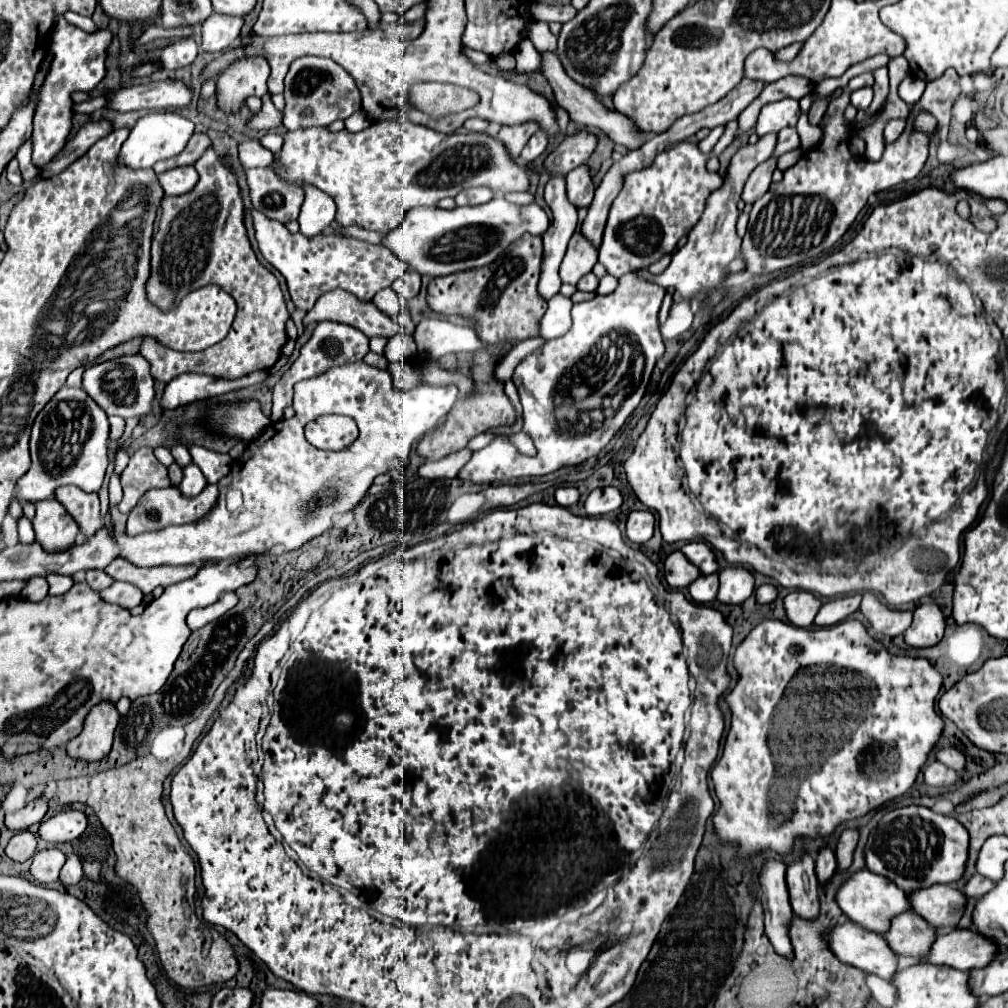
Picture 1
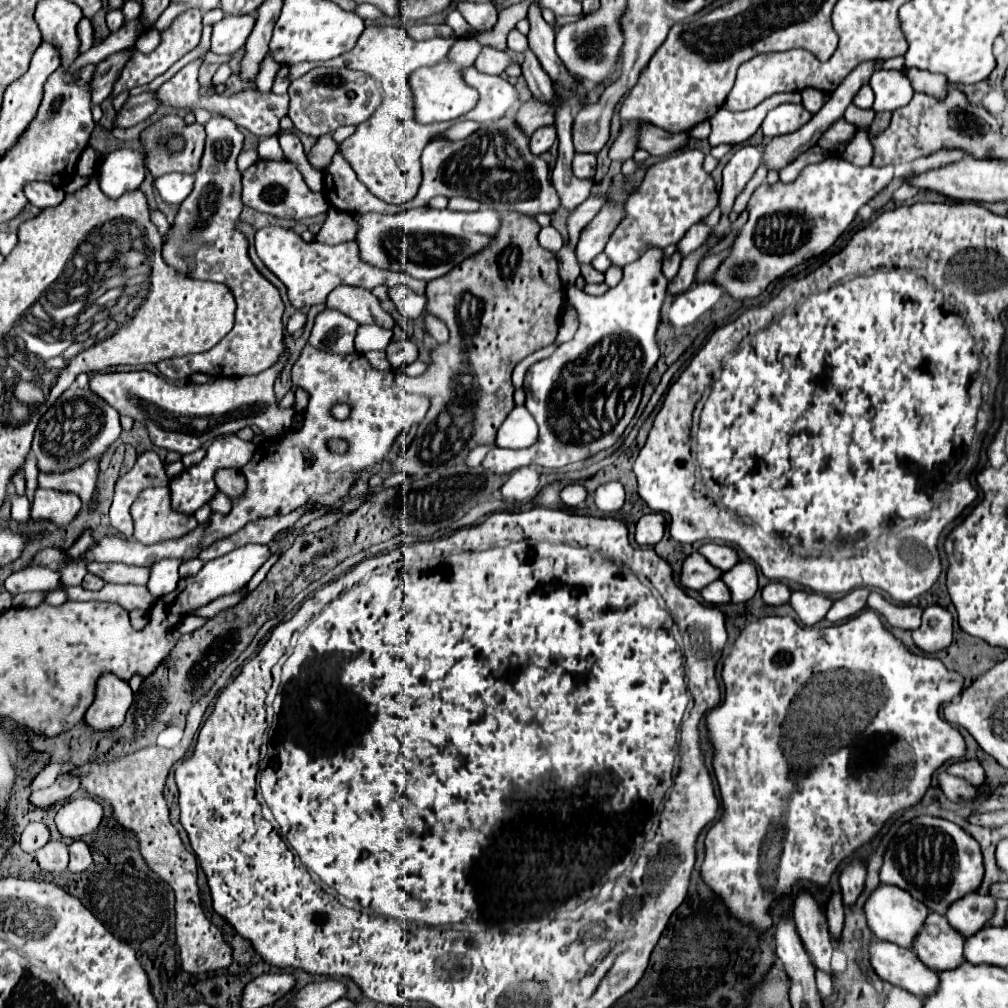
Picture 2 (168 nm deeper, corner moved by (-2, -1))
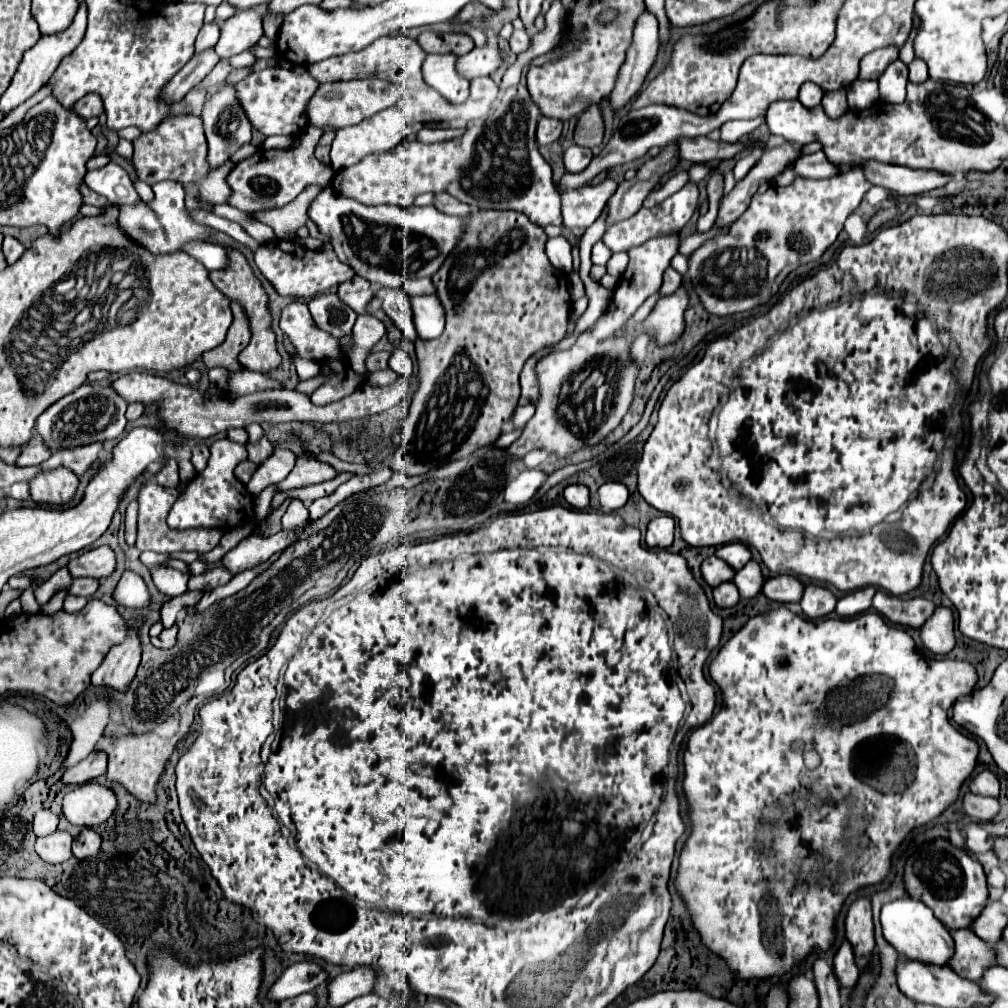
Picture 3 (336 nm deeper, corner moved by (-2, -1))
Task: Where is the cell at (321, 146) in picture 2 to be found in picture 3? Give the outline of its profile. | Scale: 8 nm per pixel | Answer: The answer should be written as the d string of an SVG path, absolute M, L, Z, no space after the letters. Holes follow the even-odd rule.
M318 186L306 188L306 192L302 192L290 204L282 206L278 210L272 210L272 212L256 212L256 216L260 222L272 226L278 238L284 238L284 236L296 238L296 230L306 224L308 206L318 196L318 192L322 192L322 188L318 188Z

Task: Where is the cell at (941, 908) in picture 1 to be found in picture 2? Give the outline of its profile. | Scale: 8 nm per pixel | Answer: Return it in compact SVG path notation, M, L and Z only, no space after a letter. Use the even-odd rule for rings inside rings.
M974 892L950 904L946 910L946 918L950 926L958 930L962 936L972 936L974 932L986 926L992 912L994 912L994 898L980 896Z

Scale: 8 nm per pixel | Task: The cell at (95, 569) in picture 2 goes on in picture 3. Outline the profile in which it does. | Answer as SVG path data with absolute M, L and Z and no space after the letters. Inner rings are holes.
M100 546L94 550L88 550L84 554L80 554L78 558L70 560L66 564L68 572L76 578L76 576L90 576L90 578L104 578L110 576L114 572L114 552L108 546Z

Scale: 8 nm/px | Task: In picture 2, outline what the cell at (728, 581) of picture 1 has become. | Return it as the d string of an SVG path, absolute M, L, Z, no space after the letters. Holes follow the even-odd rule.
M738 562L734 568L730 568L728 572L722 574L722 580L730 588L732 602L746 602L758 590L756 568L750 562Z

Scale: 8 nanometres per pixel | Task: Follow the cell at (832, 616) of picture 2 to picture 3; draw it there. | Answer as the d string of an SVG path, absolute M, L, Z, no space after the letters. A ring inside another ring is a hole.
M872 586L846 594L844 598L838 600L836 614L838 616L856 616L862 612L868 612L872 608L872 596L874 594L876 594L876 588L872 588Z

